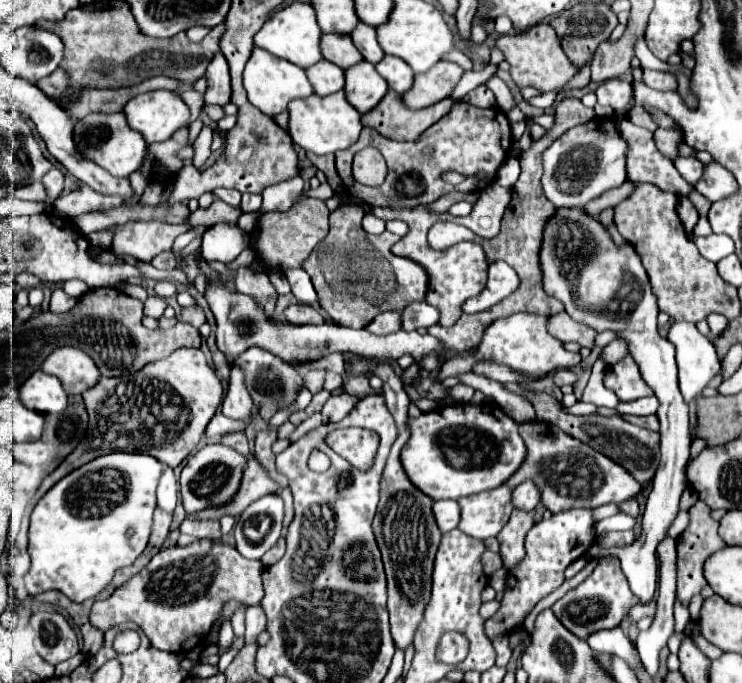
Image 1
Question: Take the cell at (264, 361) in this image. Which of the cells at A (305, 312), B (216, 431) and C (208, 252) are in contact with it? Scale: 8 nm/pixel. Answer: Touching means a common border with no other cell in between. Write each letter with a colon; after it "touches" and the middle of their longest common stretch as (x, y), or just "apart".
A: apart
B: touches (257, 411)
C: apart

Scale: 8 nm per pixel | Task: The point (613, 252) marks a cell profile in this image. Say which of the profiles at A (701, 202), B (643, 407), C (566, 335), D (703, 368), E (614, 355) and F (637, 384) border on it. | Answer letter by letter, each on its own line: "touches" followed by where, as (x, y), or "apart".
A: apart
B: touches (658, 403)
C: touches (580, 322)
D: touches (676, 369)
E: touches (625, 344)
F: touches (640, 374)

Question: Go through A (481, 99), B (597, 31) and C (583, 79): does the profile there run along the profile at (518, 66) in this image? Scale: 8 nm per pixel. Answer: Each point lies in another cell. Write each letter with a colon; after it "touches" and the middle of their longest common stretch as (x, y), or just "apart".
A: apart
B: touches (562, 46)
C: touches (570, 79)

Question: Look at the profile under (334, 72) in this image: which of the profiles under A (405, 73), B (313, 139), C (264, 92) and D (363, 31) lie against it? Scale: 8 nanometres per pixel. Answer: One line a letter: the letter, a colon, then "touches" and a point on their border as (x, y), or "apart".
A: apart
B: touches (328, 94)
C: touches (309, 81)
D: apart

